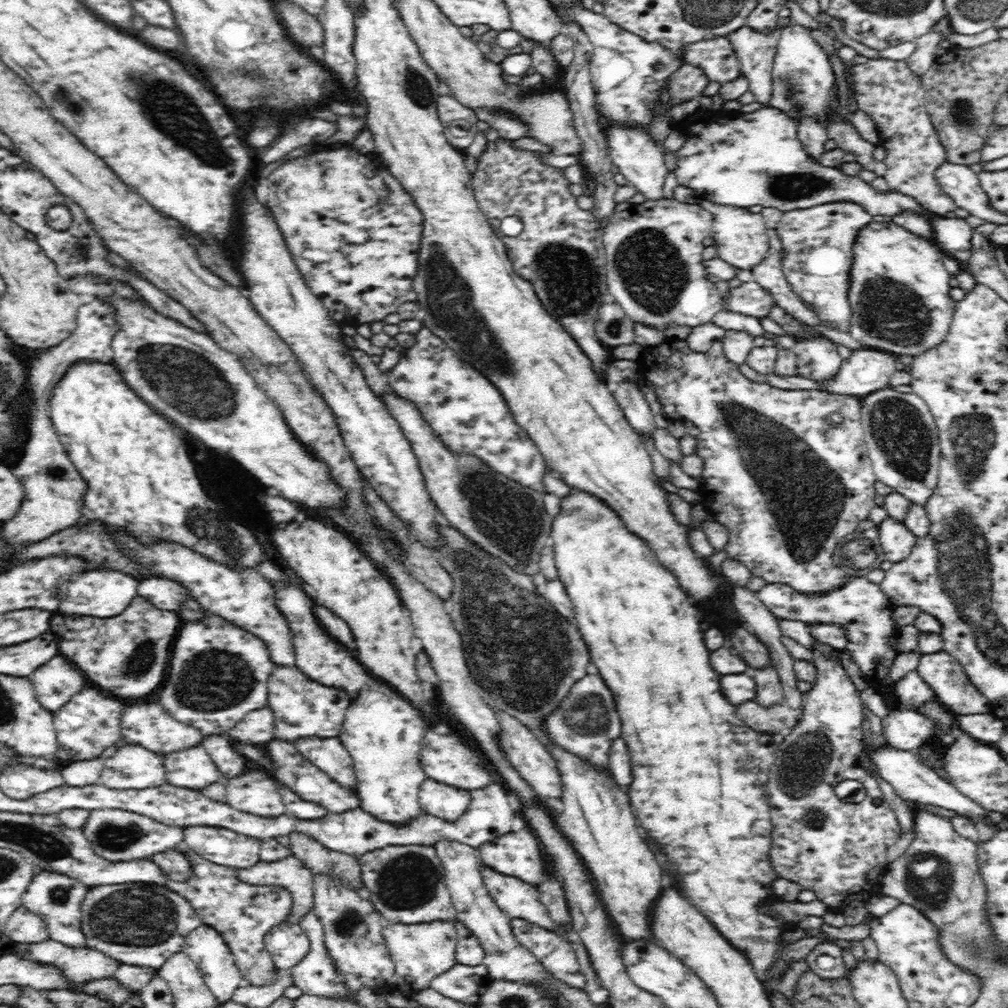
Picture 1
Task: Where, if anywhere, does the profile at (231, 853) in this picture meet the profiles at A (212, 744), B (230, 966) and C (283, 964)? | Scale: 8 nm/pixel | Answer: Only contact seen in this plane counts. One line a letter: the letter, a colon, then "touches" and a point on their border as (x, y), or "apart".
A: apart
B: apart
C: apart

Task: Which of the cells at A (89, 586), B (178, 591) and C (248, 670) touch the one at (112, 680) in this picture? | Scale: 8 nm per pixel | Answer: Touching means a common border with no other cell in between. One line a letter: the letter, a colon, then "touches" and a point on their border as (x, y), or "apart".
A: touches (101, 617)
B: touches (155, 606)
C: touches (169, 656)

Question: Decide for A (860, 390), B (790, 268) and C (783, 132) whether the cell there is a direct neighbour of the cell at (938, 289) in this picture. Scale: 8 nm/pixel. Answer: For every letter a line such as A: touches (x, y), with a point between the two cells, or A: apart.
A: touches (882, 350)
B: touches (849, 273)
C: touches (939, 248)

